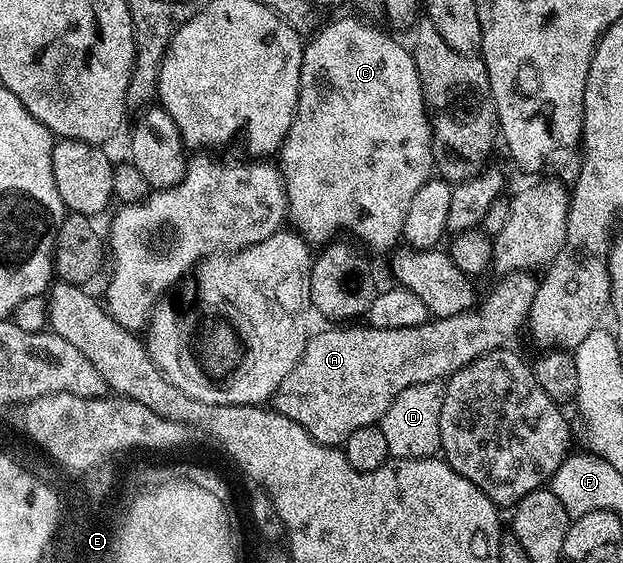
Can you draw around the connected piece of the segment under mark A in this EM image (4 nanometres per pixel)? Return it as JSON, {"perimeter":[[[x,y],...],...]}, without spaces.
{"perimeter":[[[529,271],[510,273],[502,276],[500,280],[498,280],[501,282],[494,287],[489,298],[487,298],[482,305],[480,302],[480,304],[476,306],[475,311],[451,315],[450,317],[430,319],[423,325],[416,325],[415,327],[399,327],[398,329],[379,329],[376,327],[370,327],[370,329],[345,329],[349,327],[333,327],[337,329],[325,329],[322,333],[315,334],[314,337],[312,334],[305,342],[305,350],[299,359],[299,363],[295,363],[295,367],[287,376],[285,376],[283,383],[272,398],[272,408],[276,409],[277,412],[284,415],[287,419],[298,421],[298,423],[311,434],[313,440],[321,445],[340,446],[347,439],[347,435],[351,435],[351,431],[355,431],[359,427],[378,424],[387,409],[391,407],[393,397],[399,395],[404,388],[411,387],[412,384],[427,383],[429,380],[442,380],[448,378],[450,374],[458,373],[463,366],[471,364],[476,357],[482,357],[485,353],[493,353],[496,349],[506,348],[506,346],[510,344],[509,340],[511,340],[520,329],[523,329],[523,326],[526,324],[529,316],[529,308],[533,302],[533,294],[535,292],[535,277],[533,281],[533,276],[534,274]]]}

